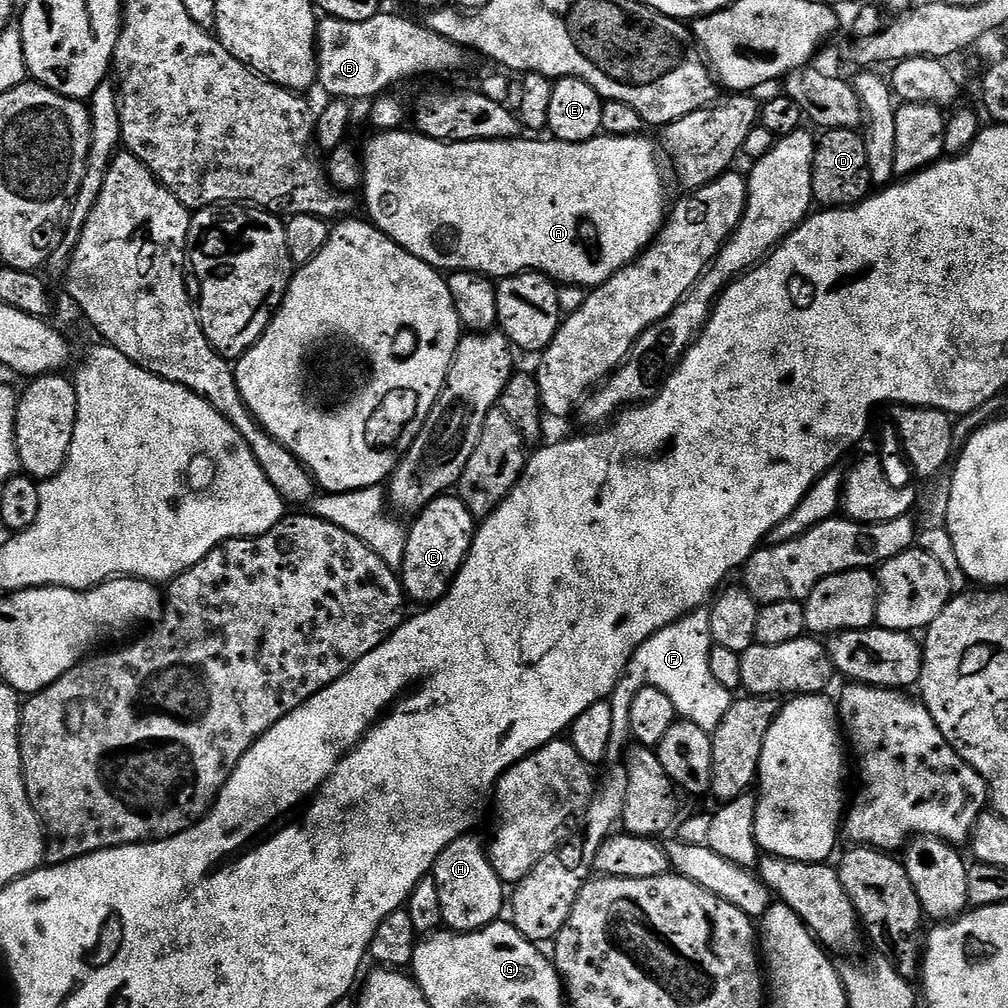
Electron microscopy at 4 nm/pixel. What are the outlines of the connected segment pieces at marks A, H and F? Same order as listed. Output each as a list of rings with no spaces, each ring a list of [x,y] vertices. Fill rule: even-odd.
[[[393,130],[388,133],[377,133],[376,137],[365,146],[362,151],[362,191],[364,190],[364,208],[368,211],[367,219],[374,225],[376,231],[380,232],[388,239],[392,240],[403,252],[420,260],[423,264],[429,264],[431,268],[435,268],[437,273],[451,274],[454,272],[478,272],[482,276],[489,278],[507,278],[509,276],[518,276],[521,272],[539,272],[541,276],[547,276],[549,280],[560,286],[575,286],[585,290],[591,290],[598,287],[602,282],[606,282],[618,270],[622,270],[626,265],[632,263],[656,237],[656,233],[660,231],[660,227],[666,219],[666,204],[664,208],[664,190],[660,186],[660,164],[656,161],[656,152],[658,156],[658,148],[651,144],[644,136],[636,136],[630,134],[620,139],[616,136],[601,134],[594,140],[587,140],[581,144],[561,144],[560,141],[551,138],[528,138],[532,140],[524,140],[525,138],[513,138],[511,140],[479,140],[478,142],[445,142],[443,140],[430,140],[427,136],[417,134],[415,131],[409,130]]]
[[[465,834],[458,837],[434,862],[430,875],[438,886],[438,903],[442,905],[442,914],[440,915],[443,927],[457,932],[477,932],[480,928],[485,928],[501,919],[503,910],[506,908],[506,885],[501,880],[500,875],[494,870],[492,861],[488,859],[488,853],[485,845],[480,845],[480,840],[473,834]]]
[[[709,607],[696,608],[678,622],[652,635],[633,654],[608,699],[613,711],[613,725],[604,758],[604,764],[608,768],[616,768],[623,763],[631,741],[628,716],[630,705],[634,702],[634,695],[642,688],[662,690],[670,698],[670,702],[674,703],[677,715],[687,723],[697,725],[704,732],[710,734],[721,724],[734,698],[715,681],[710,671],[709,656],[714,647],[710,630],[711,617]]]

